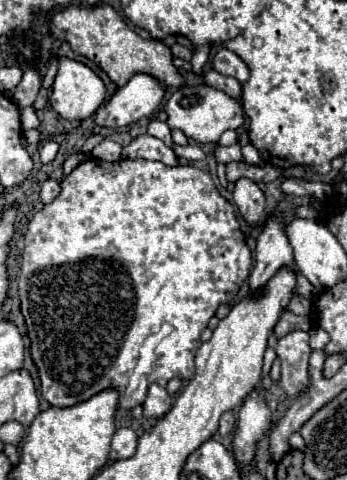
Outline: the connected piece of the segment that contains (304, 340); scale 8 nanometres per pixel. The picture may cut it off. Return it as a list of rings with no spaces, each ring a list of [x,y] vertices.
[[[294,330],[288,336],[278,340],[276,354],[282,364],[282,380],[280,386],[288,396],[296,396],[308,388],[308,332]]]

